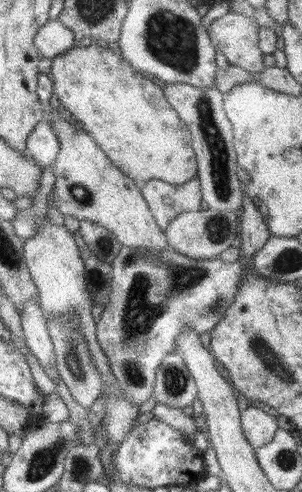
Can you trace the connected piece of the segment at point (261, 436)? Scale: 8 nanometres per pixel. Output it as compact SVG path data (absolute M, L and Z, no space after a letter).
M252 405L240 413L240 424L246 440L254 447L267 445L276 434L277 419Z

